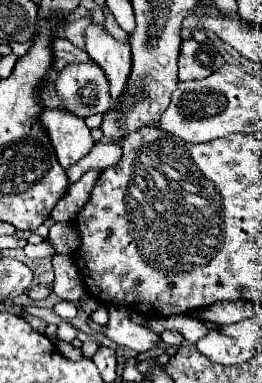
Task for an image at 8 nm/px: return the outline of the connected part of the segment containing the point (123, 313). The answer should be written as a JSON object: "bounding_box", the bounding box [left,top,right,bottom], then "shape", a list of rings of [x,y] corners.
{"bounding_box":[104,305,160,353],"shape":[[[106,305],[106,309],[110,313],[110,321],[106,323],[104,335],[110,341],[126,345],[126,347],[134,349],[136,353],[144,353],[144,351],[156,347],[156,341],[160,337],[154,335],[152,331],[146,331],[146,327],[138,325],[136,321],[132,321],[128,307]]]}

